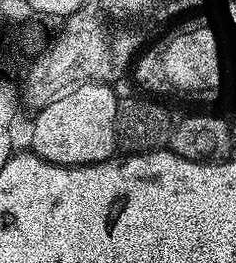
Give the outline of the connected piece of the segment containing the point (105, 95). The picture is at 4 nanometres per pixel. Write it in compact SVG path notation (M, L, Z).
M89 82L52 100L52 104L33 115L29 149L45 162L57 166L91 166L115 157L118 137L114 131L114 117L120 98L110 90L113 89L109 85Z

